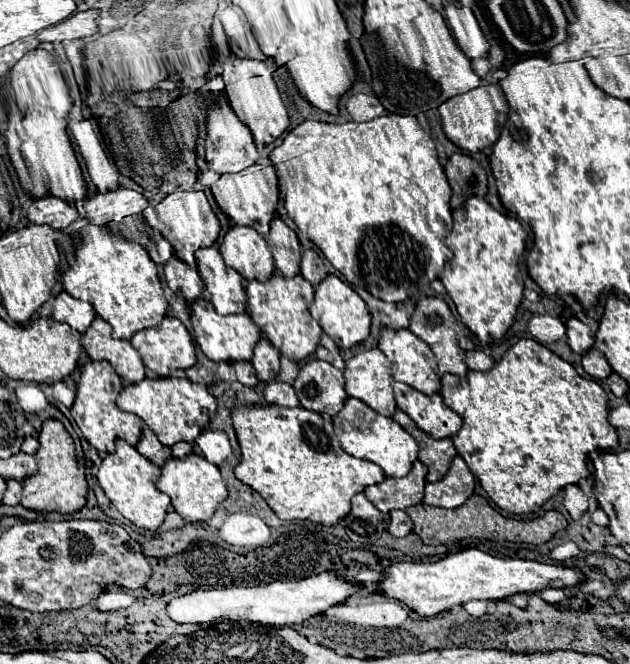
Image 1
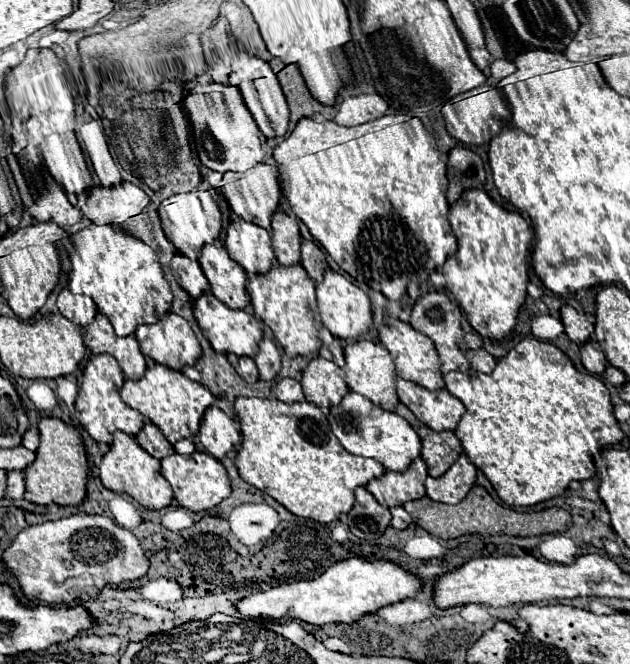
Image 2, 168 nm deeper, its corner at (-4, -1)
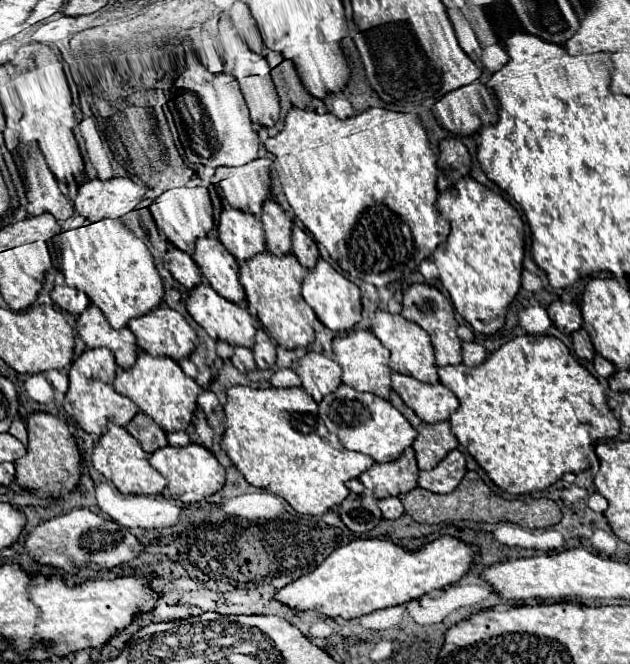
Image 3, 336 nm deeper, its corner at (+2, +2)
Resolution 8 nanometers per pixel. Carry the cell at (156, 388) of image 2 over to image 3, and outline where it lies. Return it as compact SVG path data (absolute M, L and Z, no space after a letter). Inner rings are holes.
M141 353L137 363L131 369L119 369L115 383L115 391L129 397L145 415L149 415L165 433L183 431L193 419L197 397L201 395L201 387L195 379L187 377L179 363L169 357L153 357L149 353Z

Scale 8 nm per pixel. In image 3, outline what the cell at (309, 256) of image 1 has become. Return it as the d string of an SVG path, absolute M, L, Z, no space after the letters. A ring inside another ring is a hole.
M297 225L293 227L293 255L299 259L299 263L305 269L313 269L313 265L319 259L319 249L317 243Z

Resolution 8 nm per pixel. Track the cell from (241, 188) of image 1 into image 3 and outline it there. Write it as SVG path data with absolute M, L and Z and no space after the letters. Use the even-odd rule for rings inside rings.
M255 159L255 161L239 167L218 167L211 183L221 187L223 197L232 208L251 213L251 215L259 215L261 207L271 191L269 167L271 167L271 159Z

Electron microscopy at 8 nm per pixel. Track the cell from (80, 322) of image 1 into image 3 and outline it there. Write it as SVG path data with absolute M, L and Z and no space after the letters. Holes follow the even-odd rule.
M57 285L51 291L51 299L55 305L59 305L63 311L79 317L87 307L89 307L89 299L85 293L71 289L67 285Z

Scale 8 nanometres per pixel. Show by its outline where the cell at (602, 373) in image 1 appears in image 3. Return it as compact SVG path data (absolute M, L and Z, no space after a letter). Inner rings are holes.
M579 329L573 333L573 351L579 359L583 361L591 361L595 357L595 349L593 349L593 343L587 335L585 329Z

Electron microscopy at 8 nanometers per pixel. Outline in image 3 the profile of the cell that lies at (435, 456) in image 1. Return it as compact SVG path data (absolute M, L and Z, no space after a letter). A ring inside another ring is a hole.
M393 391L391 399L389 399L403 415L405 419L415 427L417 431L417 439L413 441L413 449L415 449L415 457L417 457L417 465L421 471L429 471L433 467L437 467L443 457L457 449L457 439L449 429L449 423L423 423L403 401L401 397ZM427 425L427 427L425 427Z

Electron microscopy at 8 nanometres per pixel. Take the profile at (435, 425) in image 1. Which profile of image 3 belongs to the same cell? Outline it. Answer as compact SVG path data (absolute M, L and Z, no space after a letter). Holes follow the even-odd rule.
M391 371L391 387L403 399L403 403L411 407L425 423L449 421L451 413L459 407L457 397L441 383L429 385L413 379L411 375Z

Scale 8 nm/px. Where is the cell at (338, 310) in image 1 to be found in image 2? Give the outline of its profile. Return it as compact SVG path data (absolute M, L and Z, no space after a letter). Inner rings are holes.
M331 268L325 270L323 282L317 284L317 310L319 310L323 326L333 336L337 336L341 340L357 340L363 334L367 334L367 330L371 326L371 302L369 302L369 296L359 286L349 282L343 274L333 272Z

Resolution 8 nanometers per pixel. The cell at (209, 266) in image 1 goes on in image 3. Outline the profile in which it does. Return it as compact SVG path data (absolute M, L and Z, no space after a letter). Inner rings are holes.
M211 235L197 241L193 261L199 265L203 277L221 297L233 303L245 301L245 289L239 283L237 261L217 237Z

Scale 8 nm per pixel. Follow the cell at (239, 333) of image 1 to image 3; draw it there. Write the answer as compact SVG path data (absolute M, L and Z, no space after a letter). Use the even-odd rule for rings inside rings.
M207 283L197 285L189 299L187 299L187 311L191 313L191 317L207 331L207 335L215 341L227 341L229 345L243 345L247 349L251 349L255 345L255 331L257 331L257 319L241 305L231 303L223 297L219 297Z

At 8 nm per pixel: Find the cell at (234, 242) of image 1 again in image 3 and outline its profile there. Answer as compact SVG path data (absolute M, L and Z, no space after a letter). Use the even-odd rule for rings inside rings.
M225 209L219 217L219 241L223 247L241 263L257 253L265 251L265 231L257 217L237 211Z

